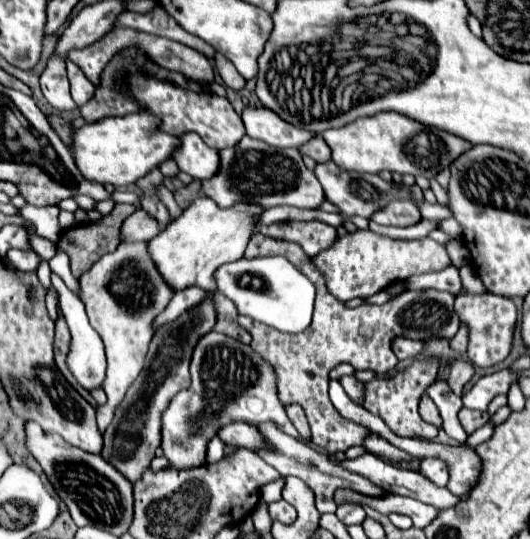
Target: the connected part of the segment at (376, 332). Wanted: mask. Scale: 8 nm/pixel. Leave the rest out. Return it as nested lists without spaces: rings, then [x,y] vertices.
[[[253,233],[245,257],[265,257],[265,255],[283,255],[287,257],[303,275],[307,275],[315,287],[317,287],[317,299],[315,299],[315,313],[313,323],[307,327],[307,331],[297,335],[281,333],[273,327],[267,327],[259,321],[253,321],[251,317],[239,315],[239,325],[247,329],[253,337],[251,349],[259,353],[267,363],[271,363],[273,373],[277,377],[277,395],[283,405],[297,403],[303,407],[307,421],[311,425],[311,441],[317,447],[323,447],[331,455],[337,451],[347,451],[353,445],[361,445],[363,437],[369,433],[365,427],[351,423],[343,419],[329,395],[329,371],[339,363],[349,363],[357,369],[373,369],[375,373],[383,375],[391,371],[398,363],[398,359],[391,351],[391,341],[395,337],[407,337],[417,341],[427,339],[453,339],[459,329],[459,317],[453,311],[453,295],[437,289],[425,289],[425,291],[403,291],[401,295],[389,299],[383,305],[359,305],[355,309],[347,309],[339,299],[329,295],[325,287],[325,279],[319,275],[311,259],[305,255],[299,243],[273,239],[263,233]]]

